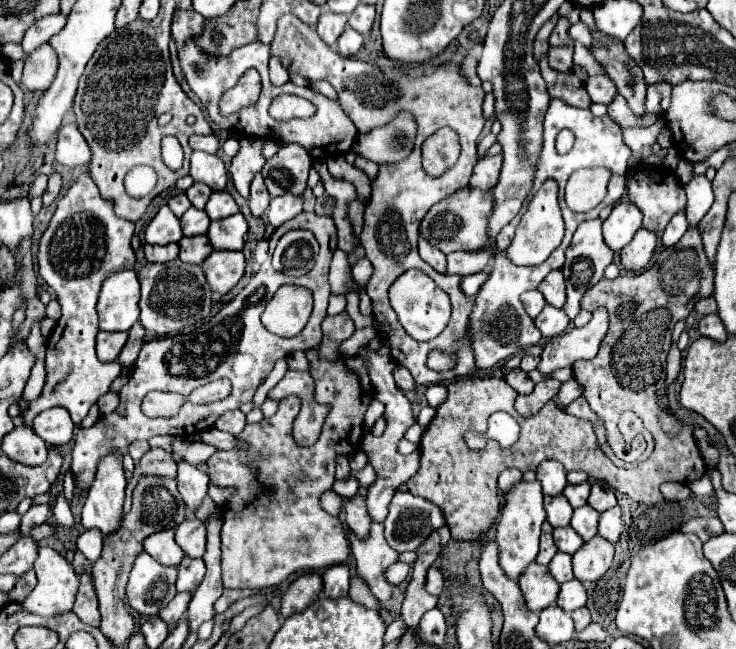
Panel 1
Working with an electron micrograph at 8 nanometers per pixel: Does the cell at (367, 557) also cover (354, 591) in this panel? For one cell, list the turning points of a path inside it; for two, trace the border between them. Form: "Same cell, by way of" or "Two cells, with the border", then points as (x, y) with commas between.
Two cells, with the border (356, 575), (358, 575), (361, 578), (364, 578), (369, 583), (371, 592), (377, 597), (377, 600), (382, 605)

